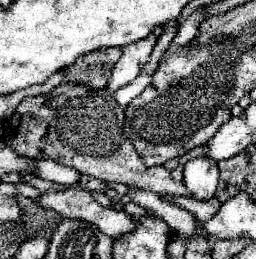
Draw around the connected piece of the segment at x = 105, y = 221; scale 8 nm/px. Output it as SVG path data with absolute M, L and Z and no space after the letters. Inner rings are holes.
M70 188L64 192L54 192L54 194L42 194L38 200L42 208L56 210L64 218L70 220L84 220L100 228L100 232L118 238L134 230L134 220L124 212L116 208L104 208L100 206L90 192L80 190L80 188Z

